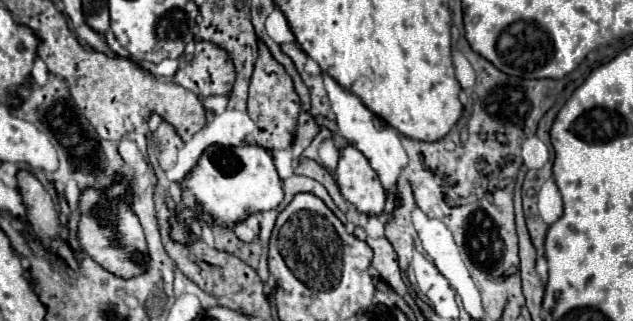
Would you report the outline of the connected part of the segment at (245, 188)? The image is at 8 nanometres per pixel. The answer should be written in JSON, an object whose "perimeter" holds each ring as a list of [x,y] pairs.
{"perimeter":[[[248,144],[240,148],[224,148],[224,146],[210,146],[198,160],[198,164],[192,168],[192,172],[180,182],[182,188],[182,202],[176,206],[174,212],[174,226],[172,236],[180,242],[188,240],[188,228],[186,218],[196,216],[196,208],[200,208],[204,214],[214,218],[214,224],[236,224],[244,220],[252,212],[264,212],[276,208],[282,198],[282,180],[276,172],[274,160],[268,154],[266,148]]]}

